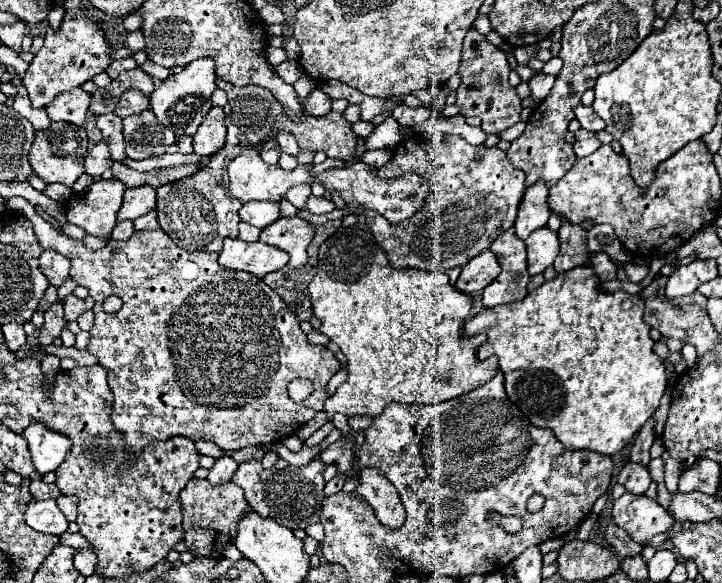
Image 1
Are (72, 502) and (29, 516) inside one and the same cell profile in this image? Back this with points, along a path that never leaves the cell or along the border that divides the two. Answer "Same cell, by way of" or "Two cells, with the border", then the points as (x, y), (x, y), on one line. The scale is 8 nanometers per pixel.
Two cells, with the border (56, 500), (58, 509), (60, 509), (60, 511), (66, 516), (66, 519), (68, 519), (69, 522)

